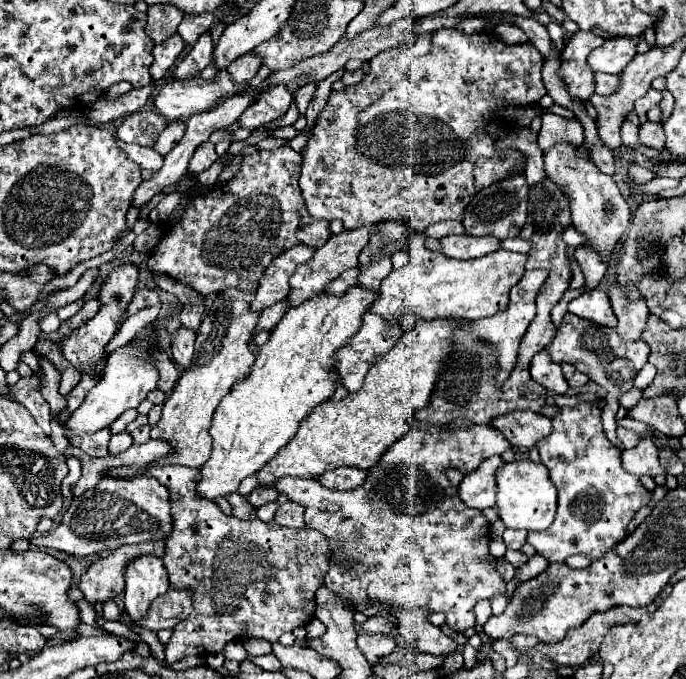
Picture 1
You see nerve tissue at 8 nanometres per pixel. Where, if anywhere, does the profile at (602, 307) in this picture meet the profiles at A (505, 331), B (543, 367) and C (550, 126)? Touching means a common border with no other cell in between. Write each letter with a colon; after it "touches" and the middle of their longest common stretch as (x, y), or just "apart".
A: apart
B: apart
C: apart

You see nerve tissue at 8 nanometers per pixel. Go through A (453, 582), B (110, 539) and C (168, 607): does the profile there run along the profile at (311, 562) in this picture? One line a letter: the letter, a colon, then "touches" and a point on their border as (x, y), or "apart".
A: touches (327, 549)
B: touches (169, 497)
C: touches (190, 600)

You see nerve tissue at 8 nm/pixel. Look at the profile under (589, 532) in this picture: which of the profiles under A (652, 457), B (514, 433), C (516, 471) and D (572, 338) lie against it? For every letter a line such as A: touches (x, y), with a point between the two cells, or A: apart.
A: touches (626, 469)
B: touches (549, 434)
C: touches (557, 498)
D: touches (605, 432)

